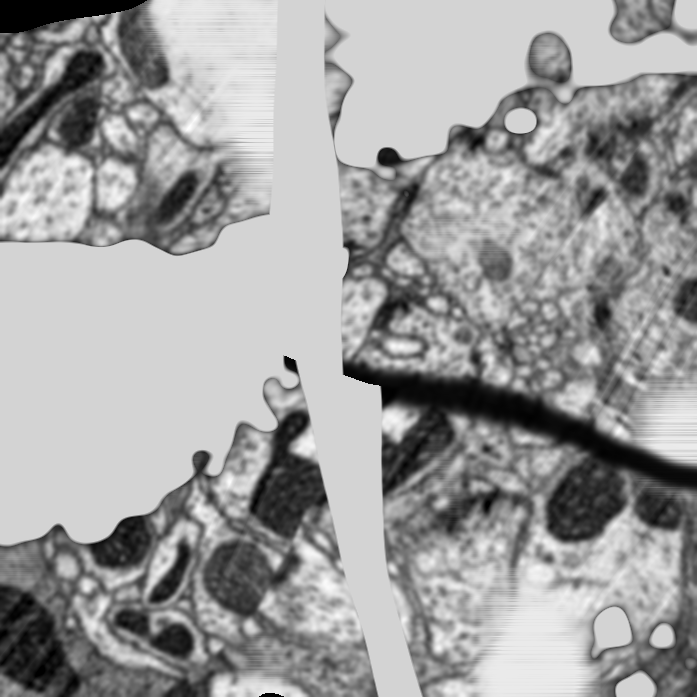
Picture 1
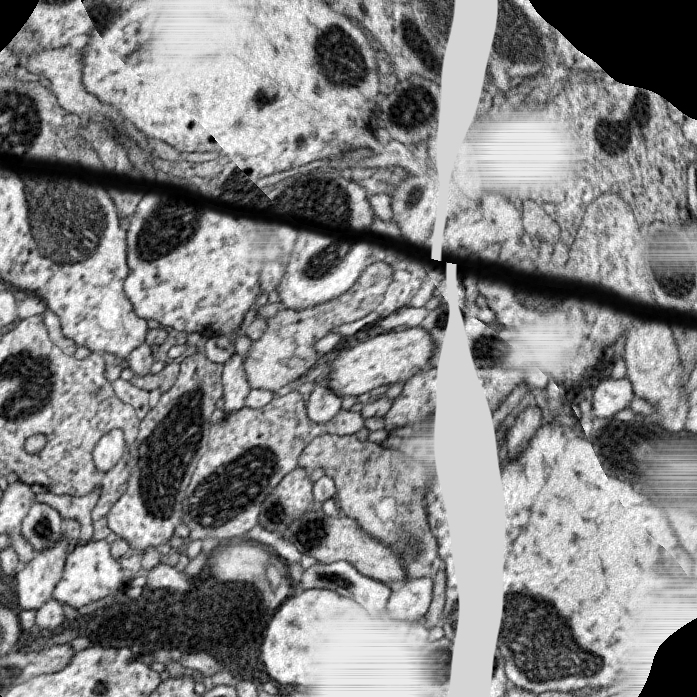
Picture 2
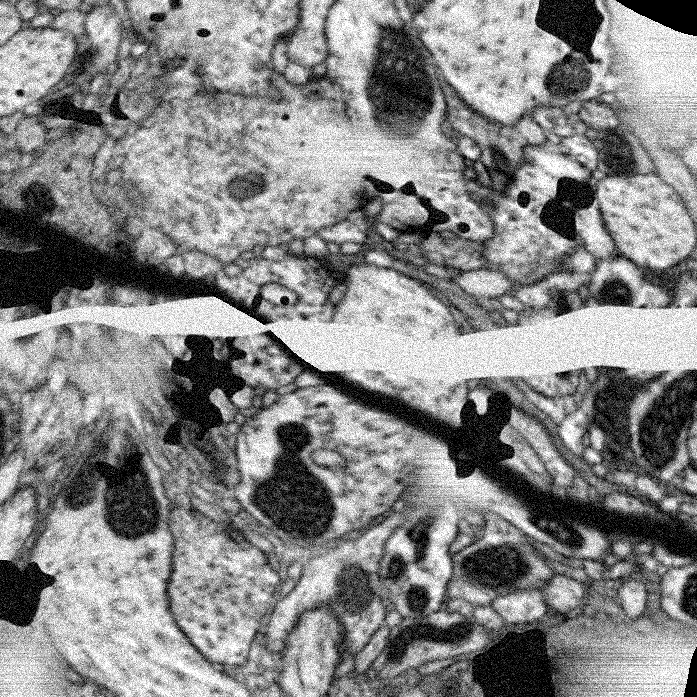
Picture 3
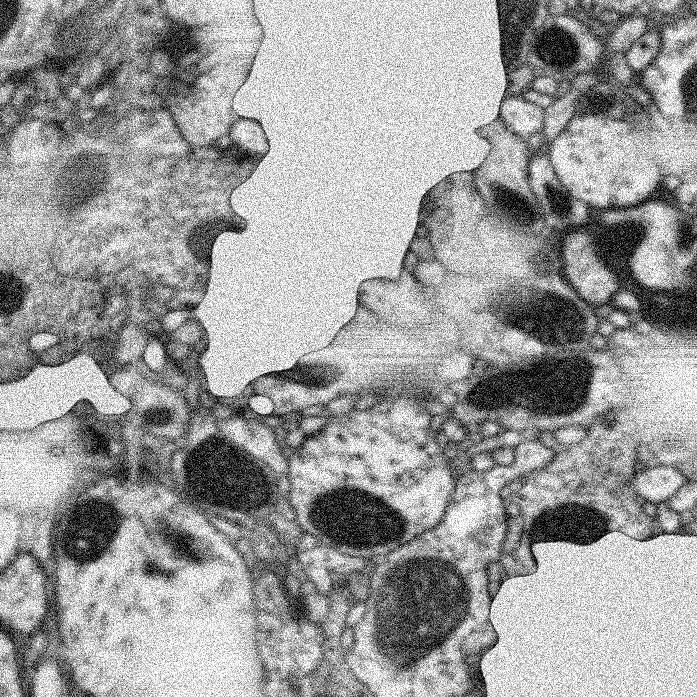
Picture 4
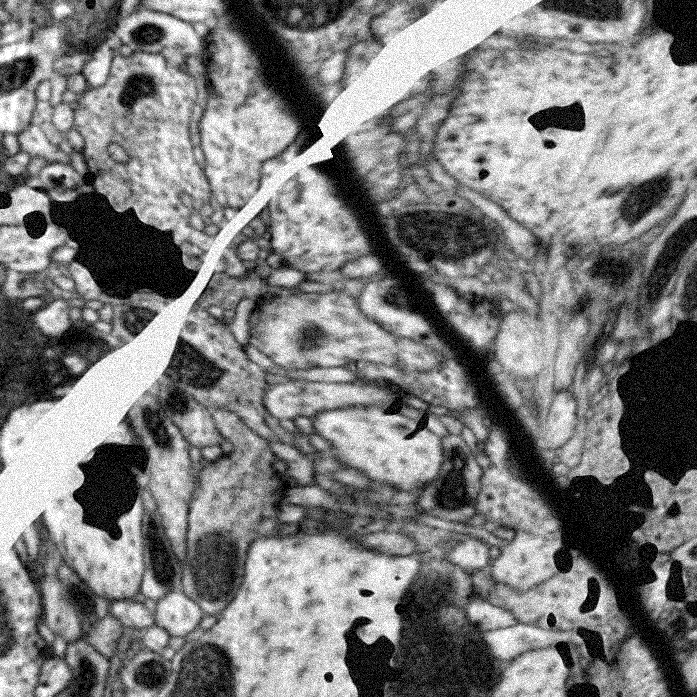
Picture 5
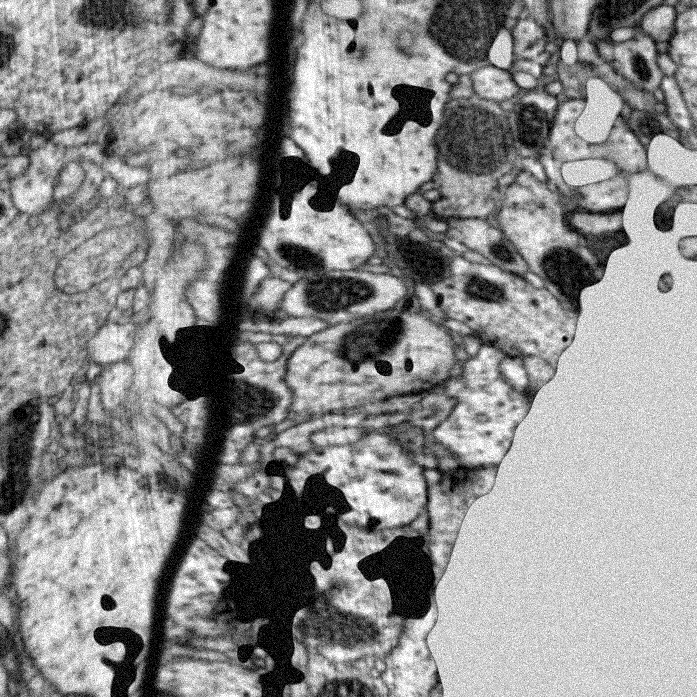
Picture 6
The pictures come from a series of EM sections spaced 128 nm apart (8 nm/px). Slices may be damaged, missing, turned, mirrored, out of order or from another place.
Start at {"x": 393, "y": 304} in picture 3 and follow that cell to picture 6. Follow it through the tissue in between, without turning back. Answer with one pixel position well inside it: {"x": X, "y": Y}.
{"x": 301, "y": 225}

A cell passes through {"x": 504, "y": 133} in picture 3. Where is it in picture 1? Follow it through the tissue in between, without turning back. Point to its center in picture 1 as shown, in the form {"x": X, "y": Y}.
{"x": 174, "y": 172}

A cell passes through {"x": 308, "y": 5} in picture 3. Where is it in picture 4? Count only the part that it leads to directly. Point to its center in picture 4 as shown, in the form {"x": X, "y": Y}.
{"x": 221, "y": 97}

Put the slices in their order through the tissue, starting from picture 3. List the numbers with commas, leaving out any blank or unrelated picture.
3, 1, 4, 2, 5, 6

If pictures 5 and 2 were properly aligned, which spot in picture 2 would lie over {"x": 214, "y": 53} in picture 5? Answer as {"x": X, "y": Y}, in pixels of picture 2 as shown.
{"x": 11, "y": 285}

